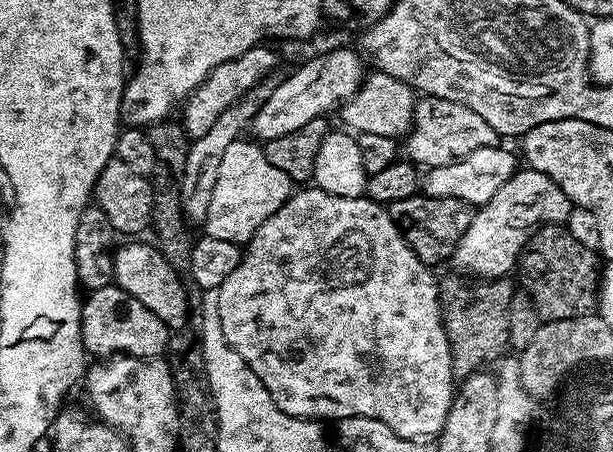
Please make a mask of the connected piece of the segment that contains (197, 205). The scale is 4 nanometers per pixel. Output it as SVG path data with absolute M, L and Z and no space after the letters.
M272 80L262 81L256 89L238 99L230 109L223 111L223 115L219 115L219 119L215 119L215 123L212 125L211 131L207 131L207 135L199 135L190 140L189 147L185 150L187 163L183 163L183 175L180 179L181 211L186 222L204 222L208 218L211 195L215 191L215 179L219 171L219 163L223 163L223 154L227 152L227 147L231 147L233 141L238 140L244 134L241 133L244 129L246 132L252 126L253 116L271 95L273 87Z

